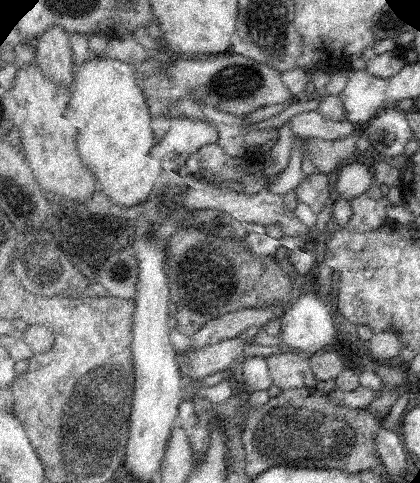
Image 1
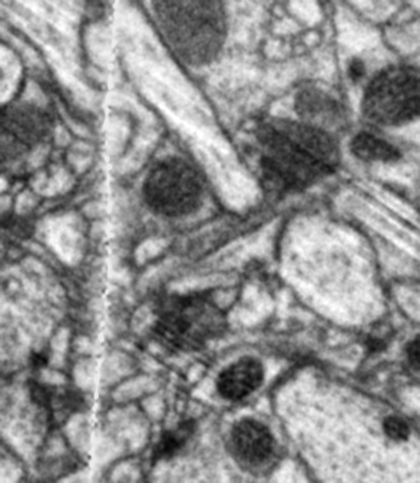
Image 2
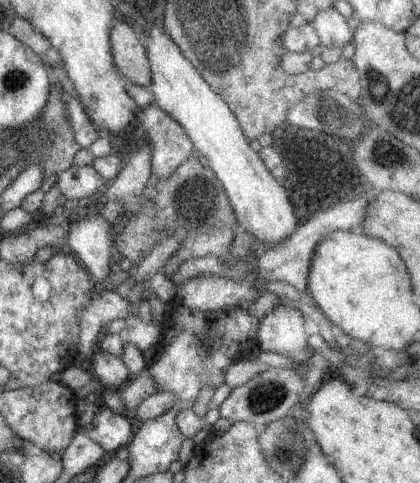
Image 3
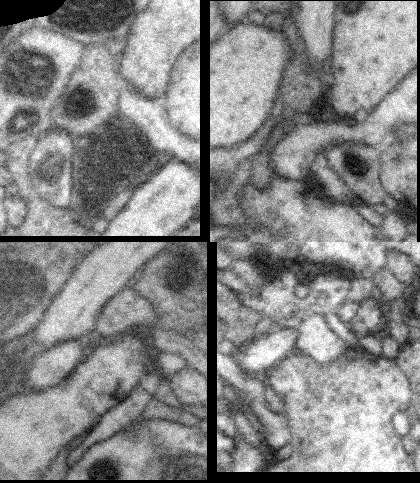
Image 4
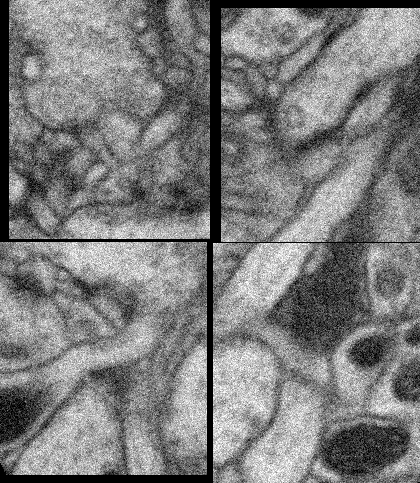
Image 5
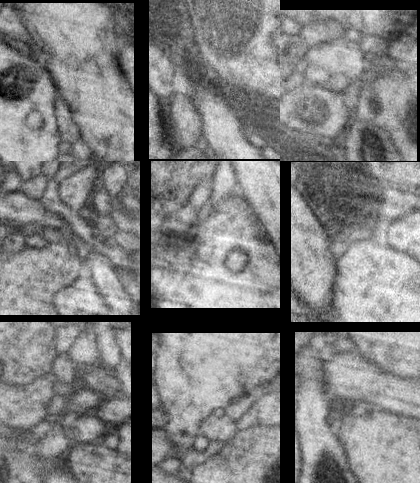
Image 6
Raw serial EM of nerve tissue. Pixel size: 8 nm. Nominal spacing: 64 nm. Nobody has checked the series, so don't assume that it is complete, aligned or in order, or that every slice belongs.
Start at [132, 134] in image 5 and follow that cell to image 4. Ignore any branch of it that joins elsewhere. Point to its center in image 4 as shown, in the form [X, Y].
[315, 337]

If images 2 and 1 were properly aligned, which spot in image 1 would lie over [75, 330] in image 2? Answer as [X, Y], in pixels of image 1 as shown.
[339, 228]

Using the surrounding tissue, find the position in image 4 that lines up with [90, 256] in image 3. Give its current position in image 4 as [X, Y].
[267, 356]

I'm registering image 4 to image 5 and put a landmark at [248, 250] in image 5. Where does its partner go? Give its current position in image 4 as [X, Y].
[183, 223]

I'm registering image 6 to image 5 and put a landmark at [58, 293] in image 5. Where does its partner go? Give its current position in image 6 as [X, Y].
[235, 423]

